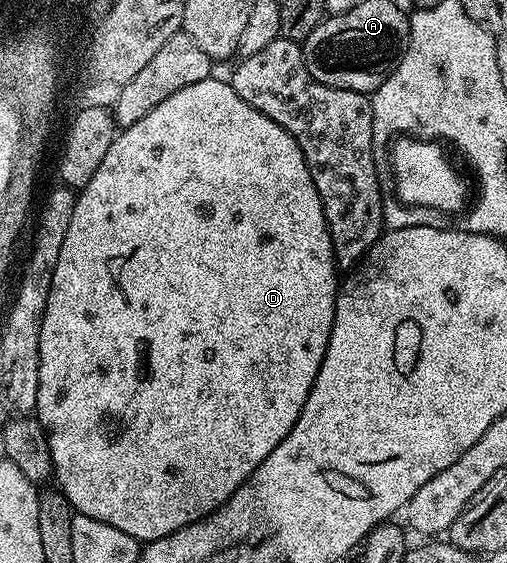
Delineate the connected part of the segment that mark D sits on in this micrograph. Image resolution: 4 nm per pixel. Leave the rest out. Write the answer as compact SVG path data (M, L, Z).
M218 76L206 77L201 83L193 83L193 87L181 87L177 95L169 95L165 103L157 103L145 119L133 123L133 127L116 132L109 151L105 151L105 159L101 159L101 167L93 174L93 179L83 189L78 190L73 207L73 219L69 219L69 231L65 231L65 243L61 243L61 255L57 255L57 267L53 267L53 283L49 287L49 303L45 303L45 315L41 319L41 347L39 348L39 382L37 383L37 403L33 410L39 426L45 431L49 451L53 455L55 471L54 480L58 488L66 495L71 508L86 517L101 519L101 523L109 523L109 527L117 527L117 531L125 531L125 535L133 535L140 543L156 541L165 535L173 535L173 531L183 529L187 525L208 517L222 505L261 467L265 459L269 459L269 451L293 431L293 423L301 415L305 407L305 399L309 399L309 391L317 379L317 371L321 371L321 363L325 359L325 351L329 347L329 335L335 318L335 295L341 288L340 278L335 278L337 266L333 255L333 243L329 235L329 227L325 219L325 211L321 197L317 195L317 187L313 187L313 175L309 175L309 167L301 147L273 119L261 115L226 80L218 81Z

